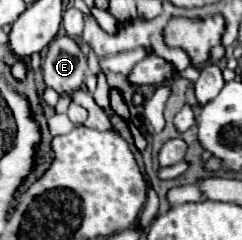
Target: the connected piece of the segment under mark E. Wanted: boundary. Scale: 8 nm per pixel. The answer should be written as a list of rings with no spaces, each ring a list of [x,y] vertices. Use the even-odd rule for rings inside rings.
[[[63,35],[49,43],[41,65],[47,87],[53,87],[59,95],[63,95],[81,89],[87,71],[87,57],[73,37]]]

